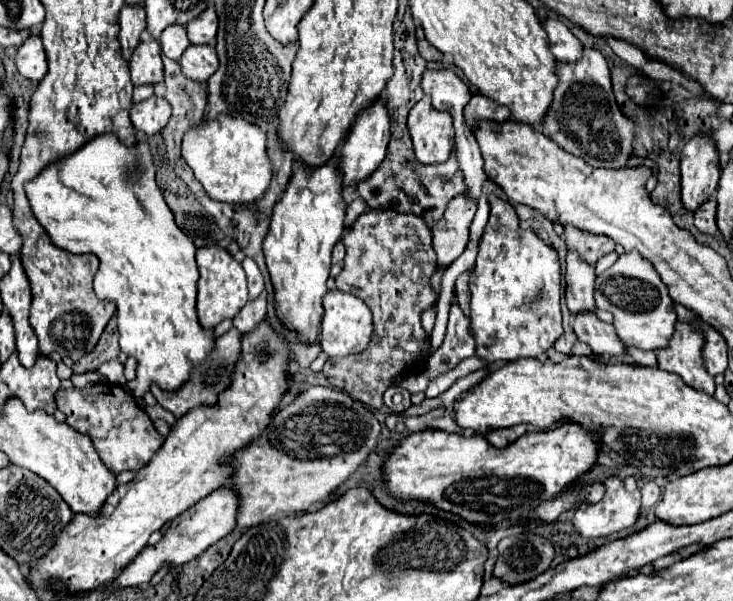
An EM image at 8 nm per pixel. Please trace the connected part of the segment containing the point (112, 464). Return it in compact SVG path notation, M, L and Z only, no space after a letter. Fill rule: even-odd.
M104 381L98 385L88 385L84 389L60 389L56 393L56 403L58 409L66 415L66 423L70 427L92 437L100 459L114 473L122 473L126 469L138 471L164 443L162 435L154 429L148 413L140 409L136 405L136 399L120 385Z

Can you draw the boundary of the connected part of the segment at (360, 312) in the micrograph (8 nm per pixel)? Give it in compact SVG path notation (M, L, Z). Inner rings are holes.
M328 291L324 297L324 317L322 317L322 341L320 347L326 355L352 355L362 353L372 335L372 315L368 305L356 295L344 291Z

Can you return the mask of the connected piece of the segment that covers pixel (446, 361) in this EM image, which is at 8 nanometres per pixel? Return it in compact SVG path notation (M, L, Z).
M452 301L448 331L446 331L446 337L444 337L444 343L440 345L440 349L428 359L426 369L422 373L418 373L418 377L414 377L414 375L398 377L394 381L394 385L402 385L410 393L426 391L428 383L436 375L454 369L462 359L472 357L474 351L476 351L476 343L474 343L474 337L470 335L470 319L464 317L458 303Z

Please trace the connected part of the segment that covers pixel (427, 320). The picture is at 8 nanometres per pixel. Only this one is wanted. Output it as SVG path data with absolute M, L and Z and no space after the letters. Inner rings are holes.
M437 302L432 307L430 307L430 309L424 311L421 315L422 325L429 336L433 331L436 316L437 316L436 306L437 306Z

